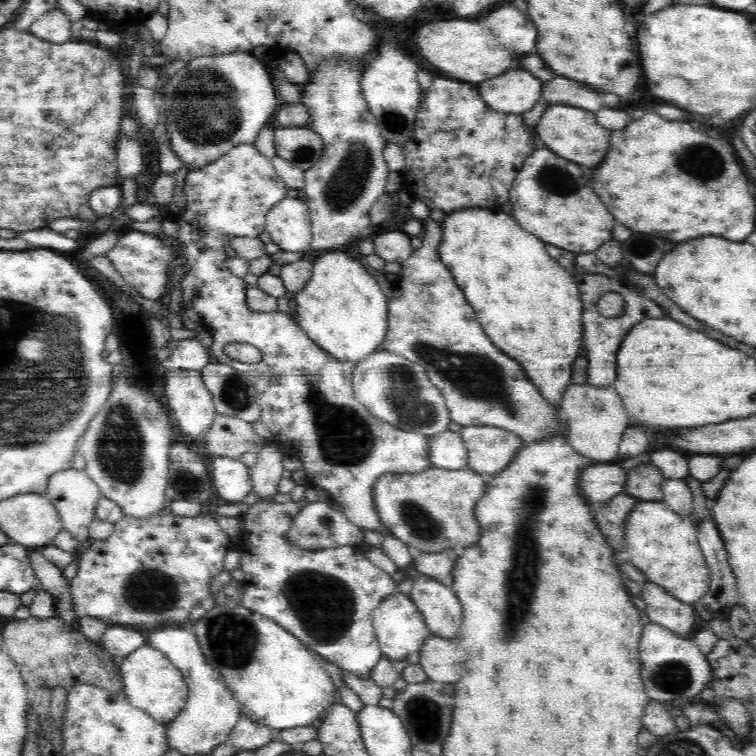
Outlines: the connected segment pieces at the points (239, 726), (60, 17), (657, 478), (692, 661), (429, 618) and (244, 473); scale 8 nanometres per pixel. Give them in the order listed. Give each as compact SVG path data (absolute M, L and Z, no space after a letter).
M242 715L232 732L228 735L227 742L238 751L256 750L268 742L278 739L279 731L254 722L251 718Z
M54 9L47 14L38 16L32 22L28 31L38 38L63 43L64 41L70 41L74 35L71 24L64 11Z
M651 462L642 463L642 466L628 470L623 493L640 501L662 501L661 484L665 480L664 475Z
M649 623L642 629L639 651L641 679L644 690L652 701L670 702L684 694L692 699L713 680L710 663L692 636L683 637L674 634L665 626Z
M414 578L409 597L420 610L432 634L452 638L462 624L462 605L456 593L438 579Z
M213 456L208 461L211 482L216 492L230 503L238 503L252 492L249 467L239 458Z

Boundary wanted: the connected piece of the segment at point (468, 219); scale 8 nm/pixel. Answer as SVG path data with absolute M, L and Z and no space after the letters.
M466 208L466 210L454 210L452 214L446 215L446 218L441 223L442 238L439 244L439 258L447 266L447 269L453 274L454 280L458 286L462 286L462 292L465 294L465 299L470 302L470 306L478 306L478 322L482 324L486 336L502 350L506 352L510 358L518 360L520 366L524 370L526 377L534 382L538 387L538 392L542 393L544 399L550 406L555 408L557 412L560 410L560 402L562 402L562 395L565 393L565 388L572 385L572 362L578 356L580 348L582 348L582 308L581 294L578 290L578 283L573 278L573 274L569 269L560 266L554 258L550 258L546 251L546 243L542 242L540 238L532 236L530 232L526 232L519 224L516 224L514 218L510 218L506 214L506 210L500 212L492 212L493 209L477 209Z

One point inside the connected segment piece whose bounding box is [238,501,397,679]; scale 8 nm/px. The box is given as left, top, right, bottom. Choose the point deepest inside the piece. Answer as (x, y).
(325, 597)

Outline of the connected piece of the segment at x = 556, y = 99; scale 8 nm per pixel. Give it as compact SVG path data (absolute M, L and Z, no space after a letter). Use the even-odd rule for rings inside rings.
M554 78L544 86L544 100L550 104L572 104L586 108L590 112L596 112L604 108L604 94L598 94L580 82L568 80L568 78Z

